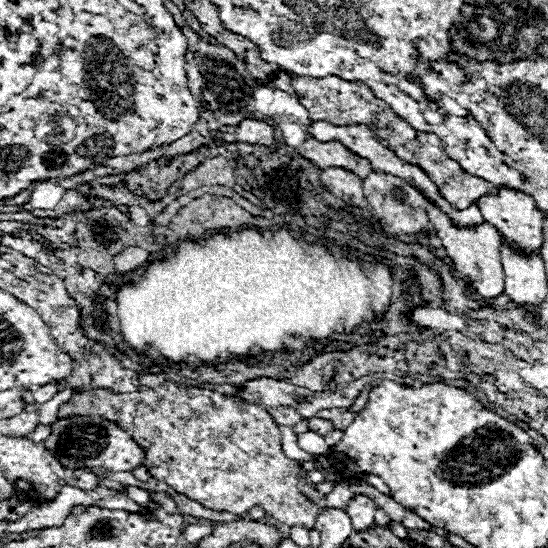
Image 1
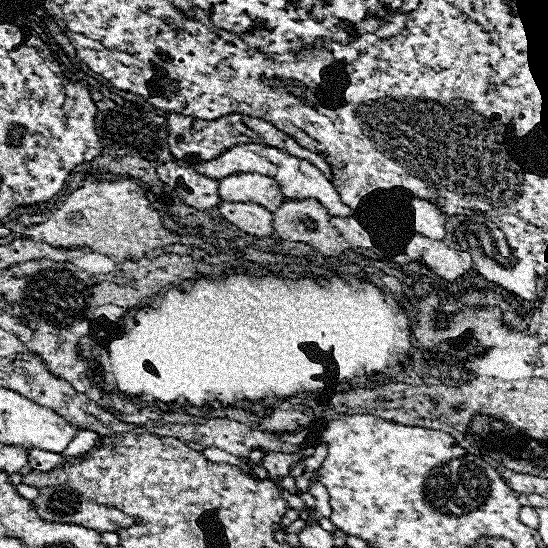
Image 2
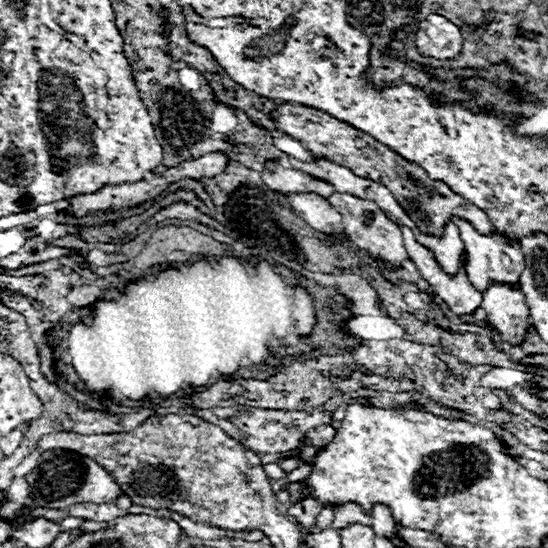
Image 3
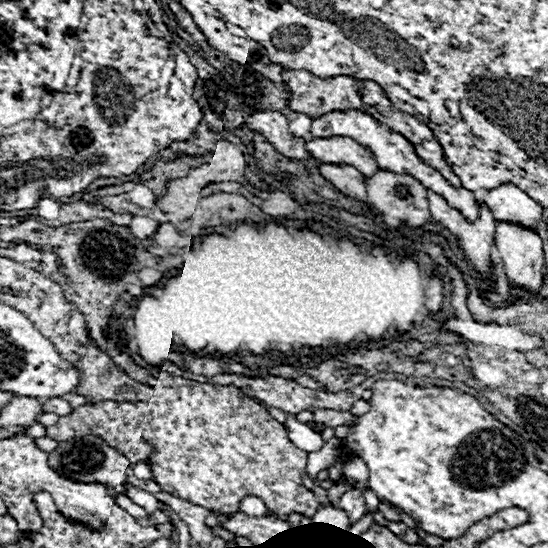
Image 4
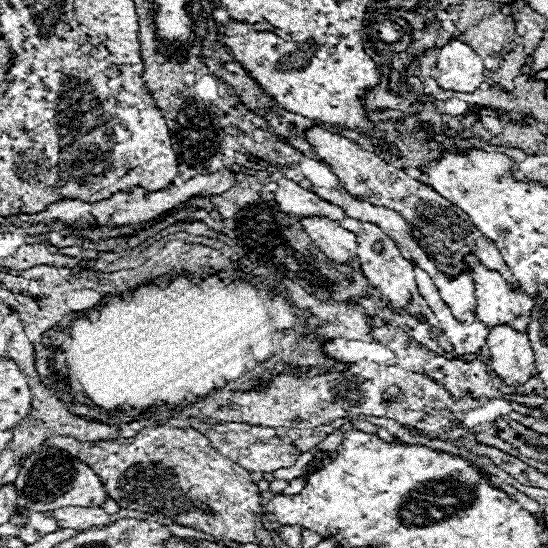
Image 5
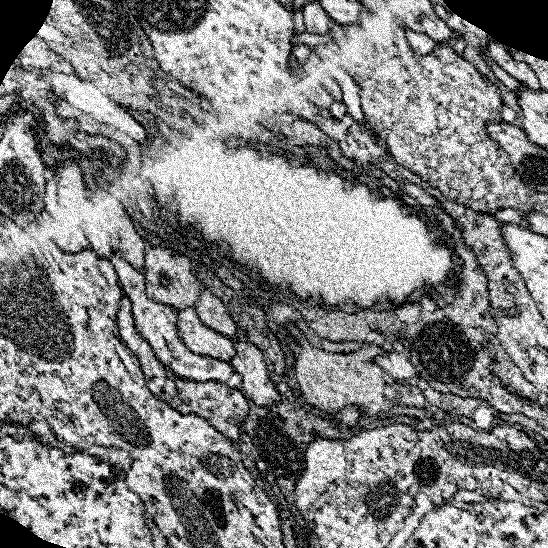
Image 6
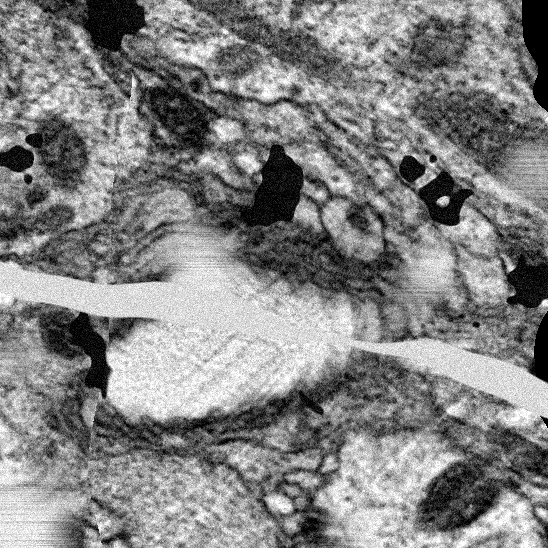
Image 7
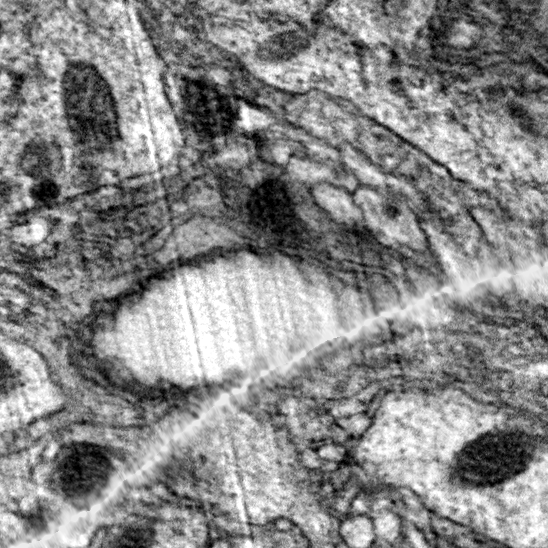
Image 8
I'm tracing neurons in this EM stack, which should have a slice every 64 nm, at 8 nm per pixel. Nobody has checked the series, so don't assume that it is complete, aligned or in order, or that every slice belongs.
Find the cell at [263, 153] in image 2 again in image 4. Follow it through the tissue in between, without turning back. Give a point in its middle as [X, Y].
[393, 152]

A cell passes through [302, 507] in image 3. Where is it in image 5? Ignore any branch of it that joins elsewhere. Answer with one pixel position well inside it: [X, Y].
[293, 535]

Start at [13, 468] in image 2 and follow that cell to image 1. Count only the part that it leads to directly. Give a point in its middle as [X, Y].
[1, 407]

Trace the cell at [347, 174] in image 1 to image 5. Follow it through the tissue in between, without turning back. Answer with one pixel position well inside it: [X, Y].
[339, 244]

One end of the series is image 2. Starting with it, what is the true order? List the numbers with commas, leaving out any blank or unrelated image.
2, 6, 4, 7, 1, 8, 3, 5

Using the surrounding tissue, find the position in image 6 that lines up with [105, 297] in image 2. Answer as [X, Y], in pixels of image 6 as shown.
[396, 328]

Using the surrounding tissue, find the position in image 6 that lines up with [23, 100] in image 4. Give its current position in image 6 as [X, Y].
[467, 525]

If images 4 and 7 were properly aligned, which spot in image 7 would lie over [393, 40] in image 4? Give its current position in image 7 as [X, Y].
[330, 59]

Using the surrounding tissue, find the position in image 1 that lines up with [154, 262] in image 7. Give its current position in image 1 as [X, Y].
[192, 225]

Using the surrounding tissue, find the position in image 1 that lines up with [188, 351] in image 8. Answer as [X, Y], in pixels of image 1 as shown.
[189, 329]

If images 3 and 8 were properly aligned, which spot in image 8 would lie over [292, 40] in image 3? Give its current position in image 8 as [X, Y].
[317, 37]

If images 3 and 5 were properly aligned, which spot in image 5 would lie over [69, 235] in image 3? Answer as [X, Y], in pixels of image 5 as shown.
[79, 237]

